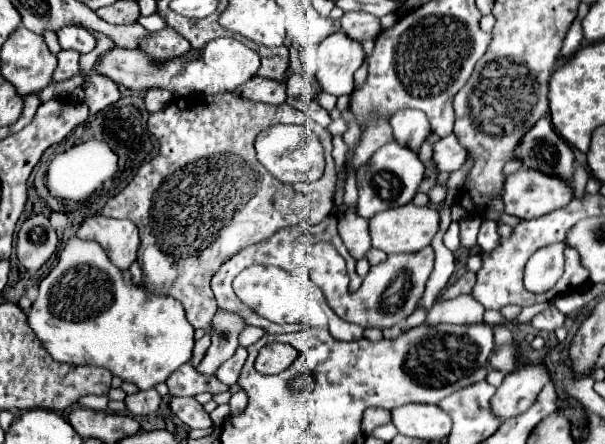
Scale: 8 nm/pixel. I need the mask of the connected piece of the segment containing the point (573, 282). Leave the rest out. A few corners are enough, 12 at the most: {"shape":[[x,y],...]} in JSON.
{"shape":[[564,248],[564,274],[552,290],[544,292],[554,294],[580,288],[588,272],[580,266],[576,250]]}

